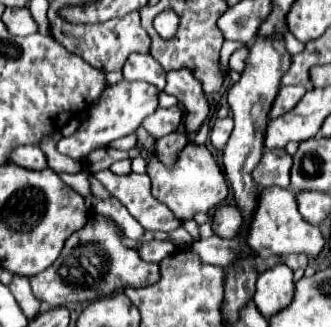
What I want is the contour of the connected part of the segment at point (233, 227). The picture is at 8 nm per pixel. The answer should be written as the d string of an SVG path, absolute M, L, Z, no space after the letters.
M223 204L213 214L213 232L221 238L235 238L239 234L241 214L235 204Z

